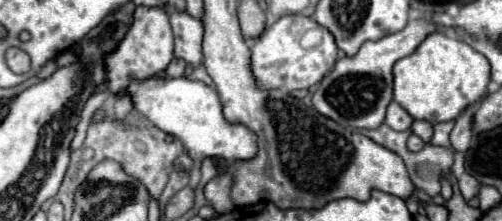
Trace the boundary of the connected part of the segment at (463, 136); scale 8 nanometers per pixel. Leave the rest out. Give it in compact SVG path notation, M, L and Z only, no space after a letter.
M467 109L457 121L451 131L451 147L455 151L468 151L472 137L474 135L472 128L473 109Z

